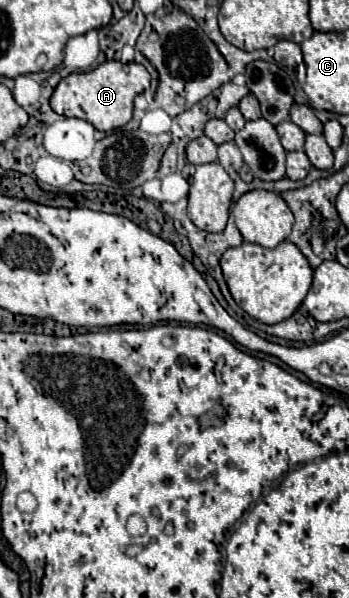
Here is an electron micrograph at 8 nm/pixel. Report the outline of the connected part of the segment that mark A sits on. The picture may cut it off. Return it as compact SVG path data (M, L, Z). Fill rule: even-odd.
M119 60L103 62L91 72L65 76L51 96L51 108L57 114L81 118L97 130L109 132L125 126L133 116L133 98L149 88L149 72L141 64L123 64Z

